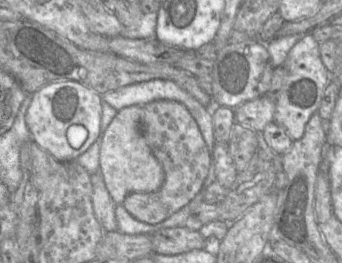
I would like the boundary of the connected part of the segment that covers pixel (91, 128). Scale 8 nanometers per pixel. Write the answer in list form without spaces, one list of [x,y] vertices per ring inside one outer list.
[[[66,80],[50,83],[33,94],[26,112],[32,141],[60,162],[75,161],[99,135],[102,97],[86,85]]]

